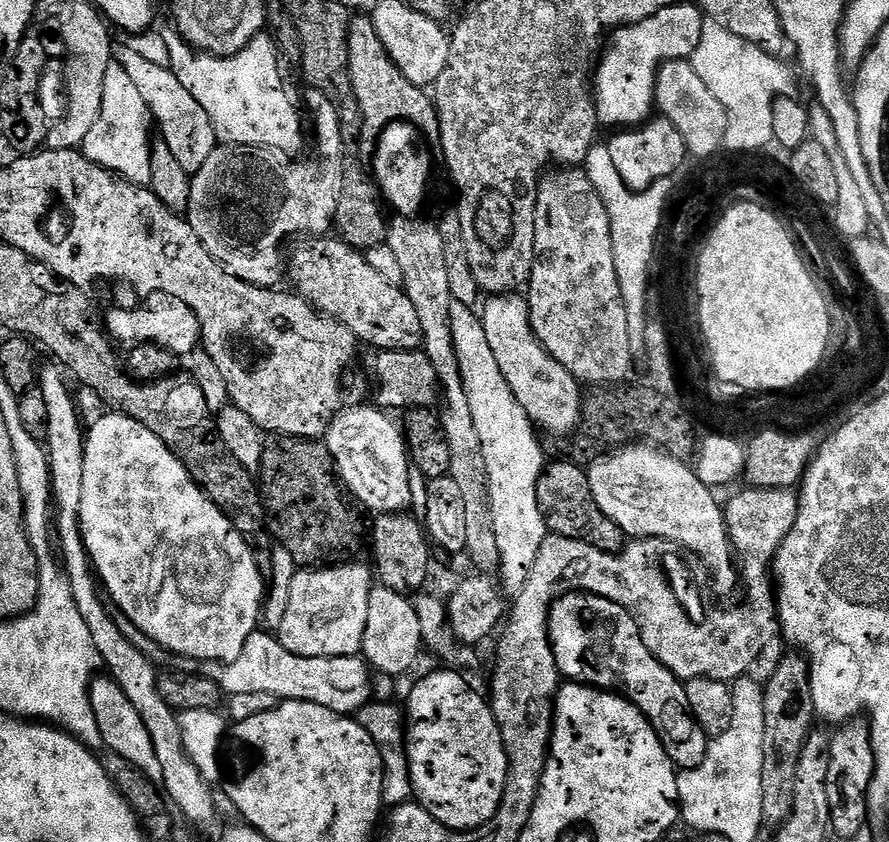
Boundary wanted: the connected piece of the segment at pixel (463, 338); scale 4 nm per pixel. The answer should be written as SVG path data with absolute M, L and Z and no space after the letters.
M453 303L452 337L454 338L454 354L458 354L458 366L462 386L466 390L466 398L470 398L470 414L474 417L474 427L478 430L478 439L482 442L482 458L486 458L486 474L488 475L488 493L490 506L494 510L494 534L498 537L498 554L500 555L499 579L509 597L515 598L530 579L530 570L534 570L534 562L538 562L538 550L542 550L544 537L549 530L544 525L544 515L538 506L538 478L544 472L546 459L540 449L537 429L531 418L518 406L518 398L506 386L506 378L502 378L502 370L498 370L498 362L494 359L494 350L490 350L490 342L486 339L483 319L472 313L467 304Z

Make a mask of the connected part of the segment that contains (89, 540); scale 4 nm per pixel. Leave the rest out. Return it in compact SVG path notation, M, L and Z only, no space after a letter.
M121 414L104 415L108 416L94 421L92 429L89 427L84 437L80 529L84 535L88 556L92 559L92 567L107 599L113 605L116 603L120 607L119 615L125 616L134 626L138 626L142 634L149 636L159 648L165 648L173 657L185 656L187 660L229 664L231 660L238 658L238 654L242 654L242 646L246 646L246 638L250 638L250 634L257 631L262 620L266 576L256 565L256 553L251 543L233 526L226 513L196 484L187 467L163 444L160 437L152 434L146 426L132 417Z

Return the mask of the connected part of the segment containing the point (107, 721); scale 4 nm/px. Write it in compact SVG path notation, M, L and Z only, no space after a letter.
M100 674L93 677L88 693L91 709L94 710L94 718L98 724L99 733L102 735L102 746L105 749L108 748L107 751L111 755L116 755L124 761L130 762L136 769L142 770L152 785L163 787L165 778L158 756L154 751L153 739L150 738L150 732L142 722L142 718L139 717L137 710L126 697L125 691L112 677Z

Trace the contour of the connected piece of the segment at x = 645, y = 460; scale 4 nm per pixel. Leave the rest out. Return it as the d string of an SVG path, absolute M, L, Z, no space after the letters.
M633 442L609 452L606 456L599 456L595 462L587 465L586 471L594 502L598 502L602 514L606 514L610 522L622 529L625 537L669 540L677 549L689 548L713 572L712 584L718 595L728 596L738 588L738 564L734 559L732 540L728 537L724 508L716 501L717 493L706 487L685 461L675 460L667 452L647 443Z

